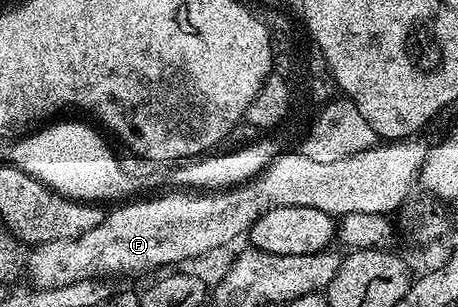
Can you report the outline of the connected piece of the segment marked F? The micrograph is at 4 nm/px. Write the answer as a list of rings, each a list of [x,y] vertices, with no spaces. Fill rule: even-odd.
[[[412,137],[409,139],[401,139],[398,141],[383,141],[378,145],[363,152],[353,153],[351,156],[342,157],[339,161],[334,161],[329,164],[322,164],[316,162],[312,157],[307,157],[298,150],[290,151],[284,150],[271,164],[265,168],[259,175],[254,175],[252,179],[247,180],[246,183],[239,183],[236,187],[228,187],[226,189],[171,189],[166,193],[156,194],[154,197],[139,197],[134,201],[124,202],[122,205],[116,206],[114,209],[108,210],[103,216],[101,225],[97,225],[89,233],[85,233],[82,237],[77,237],[73,241],[49,241],[48,243],[40,243],[32,246],[29,251],[29,258],[25,263],[25,271],[31,279],[36,288],[53,289],[54,287],[61,287],[63,285],[73,285],[75,281],[89,281],[90,279],[106,280],[107,275],[139,275],[142,271],[151,271],[154,267],[163,267],[159,269],[167,269],[172,265],[183,265],[186,259],[199,259],[202,255],[207,255],[210,251],[219,251],[222,247],[230,245],[234,239],[239,239],[250,232],[251,226],[257,221],[257,217],[261,217],[265,213],[269,213],[269,209],[281,209],[289,205],[297,205],[305,209],[321,209],[321,213],[329,213],[333,217],[340,217],[349,213],[375,213],[385,216],[390,216],[391,211],[395,211],[407,199],[407,194],[411,191],[411,186],[416,186],[417,180],[420,178],[420,171],[423,163],[426,161],[429,150],[428,144],[422,143],[422,138]]]

